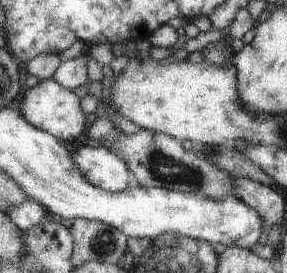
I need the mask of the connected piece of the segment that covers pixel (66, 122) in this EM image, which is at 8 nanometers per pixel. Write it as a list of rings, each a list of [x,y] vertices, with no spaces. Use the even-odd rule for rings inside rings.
[[[53,78],[44,79],[34,87],[26,89],[19,108],[29,123],[54,135],[57,139],[70,141],[88,131],[88,115],[84,113],[82,99]]]

